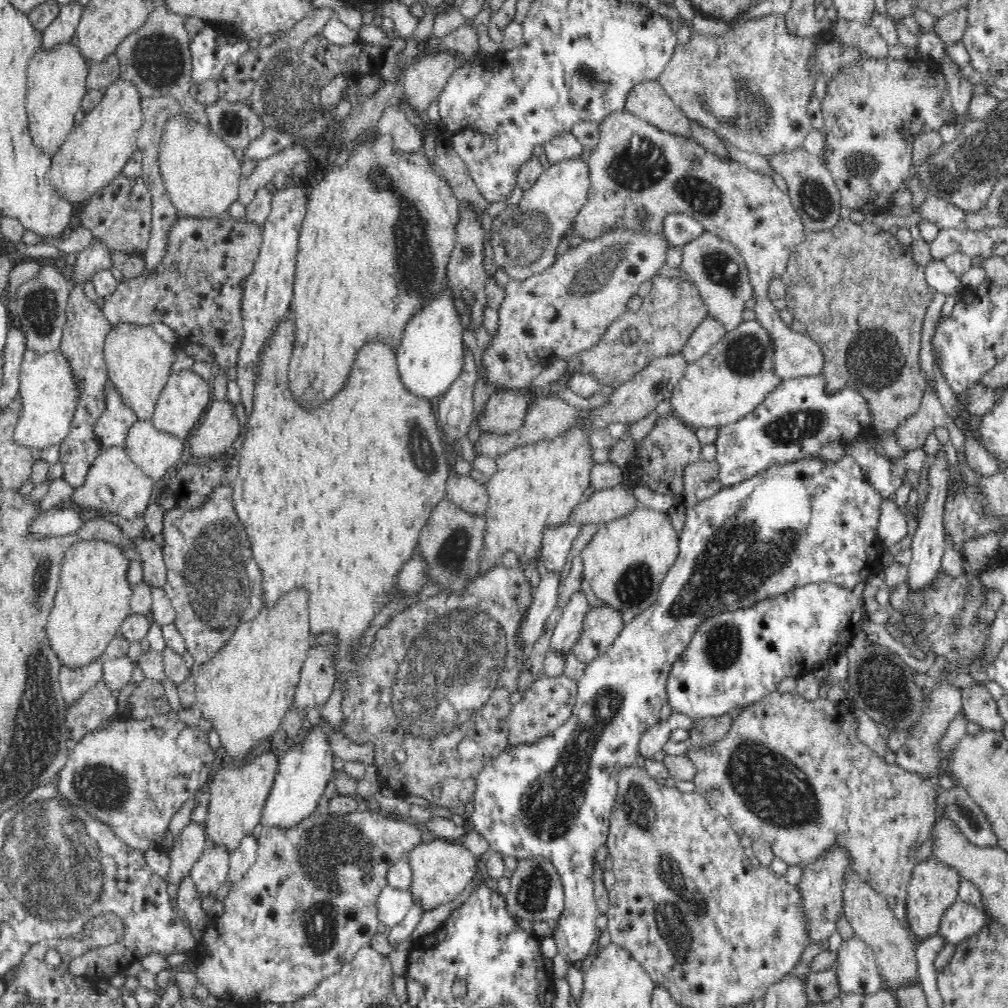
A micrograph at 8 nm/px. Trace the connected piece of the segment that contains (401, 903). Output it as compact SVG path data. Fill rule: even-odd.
M384 886L377 899L379 922L388 929L402 924L410 908L415 904L409 891Z

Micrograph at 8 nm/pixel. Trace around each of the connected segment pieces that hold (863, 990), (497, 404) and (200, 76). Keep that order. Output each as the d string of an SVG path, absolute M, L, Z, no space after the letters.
M857 937L840 946L834 969L842 993L869 995L882 990L882 975L876 957Z
M502 390L489 395L486 408L477 411L475 418L481 431L512 433L524 426L530 406L531 396L527 393Z
M206 26L204 32L191 36L191 41L192 78L195 83L216 81L226 65L238 61L246 52L251 51L250 41L247 39L226 45L230 46L230 50L238 50L238 52L230 52L226 50L226 46L218 48L216 32L212 32L212 26Z

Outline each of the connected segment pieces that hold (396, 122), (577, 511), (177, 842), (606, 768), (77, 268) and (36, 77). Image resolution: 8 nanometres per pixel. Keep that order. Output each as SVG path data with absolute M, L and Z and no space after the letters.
M394 105L386 106L382 110L382 116L375 124L372 133L374 137L392 135L394 153L421 152L424 144L422 132L414 128L404 116L404 112L394 108Z
M618 486L599 489L585 496L571 514L571 523L591 522L603 526L612 519L623 517L640 507L632 488Z
M189 823L175 837L172 849L168 852L169 872L165 881L168 886L180 888L183 879L191 876L194 863L203 855L206 844L204 826Z
M846 455L838 462L828 462L820 459L820 456L806 458L802 461L787 463L786 465L773 465L770 469L761 471L740 484L724 487L718 494L712 495L709 499L704 499L694 508L685 514L686 526L680 534L679 553L675 563L668 570L667 575L662 581L657 597L646 610L632 619L631 623L626 623L616 640L609 646L604 654L596 657L590 664L585 665L584 674L576 682L577 696L572 714L560 728L550 733L544 733L542 738L527 744L509 745L497 757L494 757L485 765L485 768L478 773L475 793L473 796L473 808L467 818L468 826L479 832L489 842L490 852L500 852L502 855L513 856L520 859L531 859L534 857L544 857L554 865L563 887L564 909L560 915L560 926L558 930L553 930L553 937L558 945L558 955L566 961L572 961L577 965L590 953L590 948L596 940L597 926L596 921L599 916L596 900L594 897L594 880L592 858L594 858L597 848L607 843L609 838L609 818L614 806L617 795L617 775L626 766L636 763L636 754L639 752L639 742L642 733L650 726L654 726L660 718L662 706L666 706L666 682L668 681L670 670L673 668L674 660L686 650L690 644L690 638L697 630L701 621L706 618L730 612L736 609L754 607L760 601L770 598L780 593L791 591L792 589L806 586L810 583L832 582L844 589L853 591L858 584L866 584L865 578L869 575L877 574L881 571L882 556L884 545L878 535L879 516L881 515L881 504L884 498L870 485L866 471L856 463L852 457Z
M93 240L93 243L86 249L80 251L72 266L72 272L68 282L86 283L93 282L93 276L100 271L110 270L112 259L110 250L100 241Z
M72 42L62 43L53 51L42 48L27 64L27 110L29 131L38 149L54 156L63 142L74 130L74 115L82 107L83 98L87 94L86 76L88 76L87 60Z

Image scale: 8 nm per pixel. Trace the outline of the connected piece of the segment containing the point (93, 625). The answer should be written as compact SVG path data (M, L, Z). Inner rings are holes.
M90 540L76 542L66 550L54 606L46 624L46 637L60 667L78 670L78 666L105 658L106 647L119 633L124 618L131 614L132 589L126 581L126 570L128 560L114 544Z

